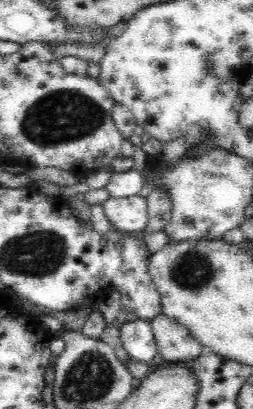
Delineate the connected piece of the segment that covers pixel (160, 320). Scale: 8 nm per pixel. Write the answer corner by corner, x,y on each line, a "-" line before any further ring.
160,313
150,322
157,352
167,363
183,363
201,352
201,345
194,336
171,318

